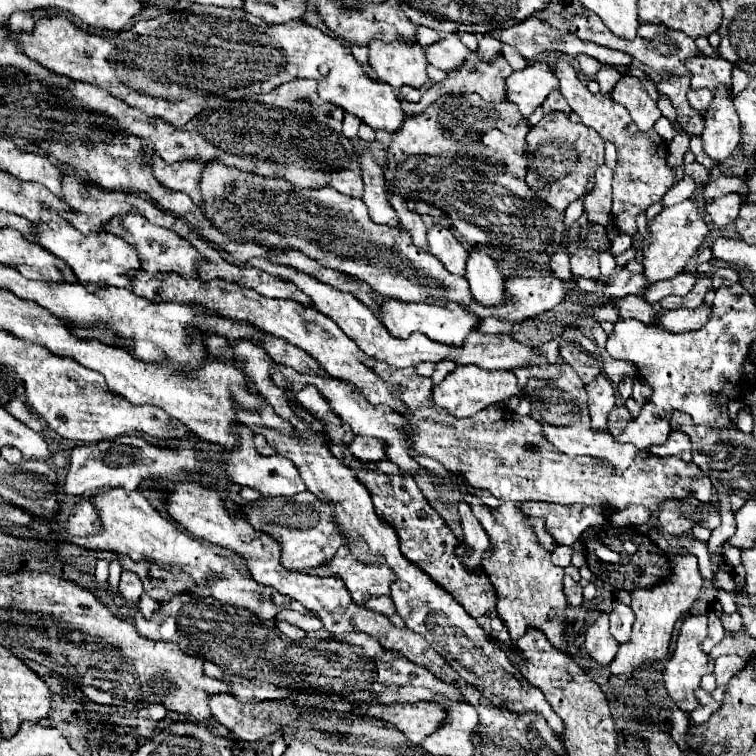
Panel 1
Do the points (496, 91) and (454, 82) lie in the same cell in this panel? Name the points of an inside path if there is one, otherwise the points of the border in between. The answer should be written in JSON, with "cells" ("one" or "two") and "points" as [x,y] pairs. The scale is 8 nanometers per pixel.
{"cells":"one","points":[[475,81]]}

